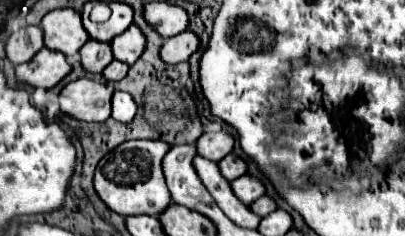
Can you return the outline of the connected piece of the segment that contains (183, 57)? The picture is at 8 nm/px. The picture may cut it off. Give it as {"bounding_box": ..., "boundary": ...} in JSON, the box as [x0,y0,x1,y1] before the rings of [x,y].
{"bounding_box":[160,31,200,63],"boundary":[[[184,31],[176,37],[166,39],[164,47],[160,49],[160,57],[166,63],[180,63],[180,61],[188,61],[192,53],[196,53],[200,49],[200,37],[192,31]]]}

